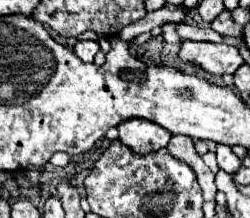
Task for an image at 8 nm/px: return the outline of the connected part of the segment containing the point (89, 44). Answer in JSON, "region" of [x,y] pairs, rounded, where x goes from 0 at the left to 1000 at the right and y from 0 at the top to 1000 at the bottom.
{"region":[[[316,183],[300,211],[292,211],[292,239],[332,275],[332,284],[372,284],[372,257],[396,239],[396,193],[380,183]]]}

